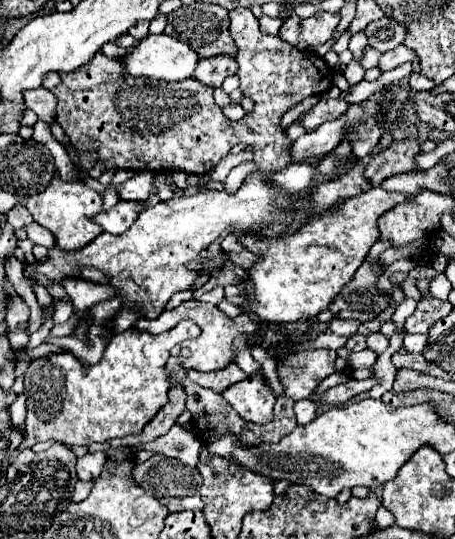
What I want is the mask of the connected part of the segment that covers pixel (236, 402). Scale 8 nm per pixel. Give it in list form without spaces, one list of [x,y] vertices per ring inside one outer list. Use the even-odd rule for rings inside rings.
[[[249,375],[223,393],[229,405],[245,419],[253,423],[269,423],[273,419],[275,395],[273,389],[261,381],[261,375]]]

